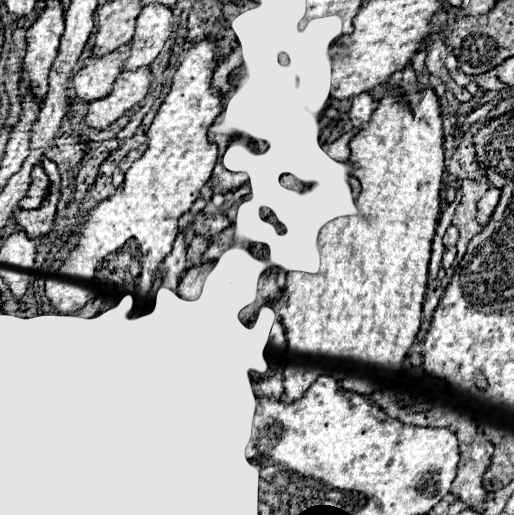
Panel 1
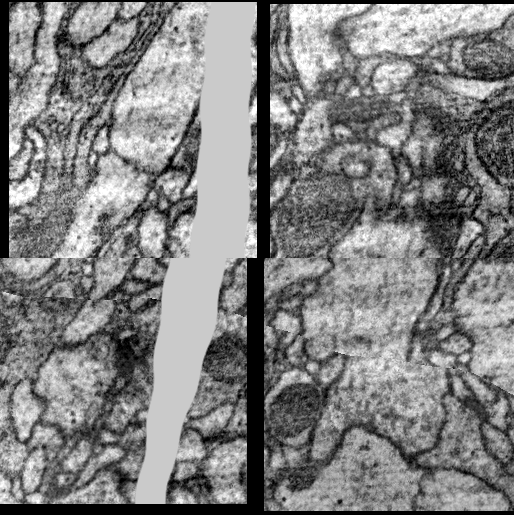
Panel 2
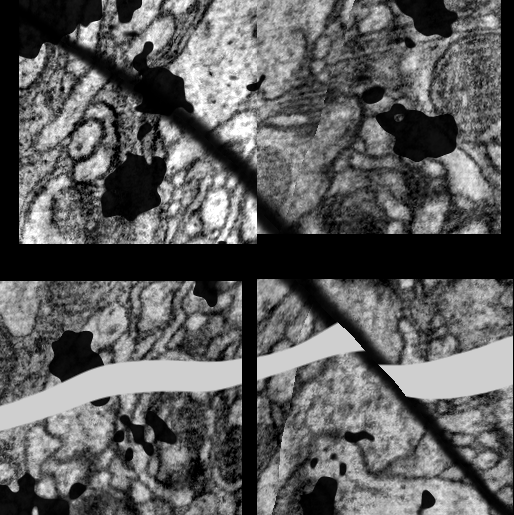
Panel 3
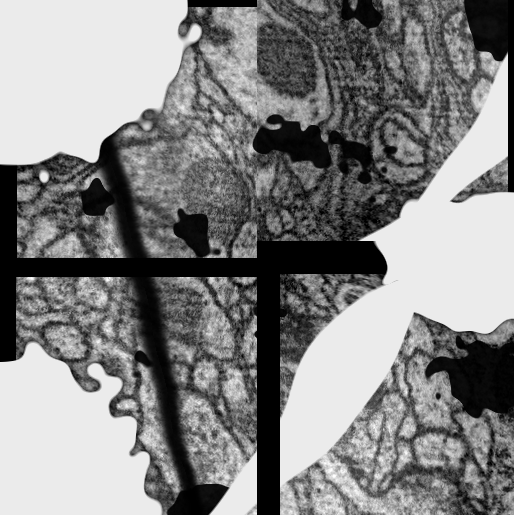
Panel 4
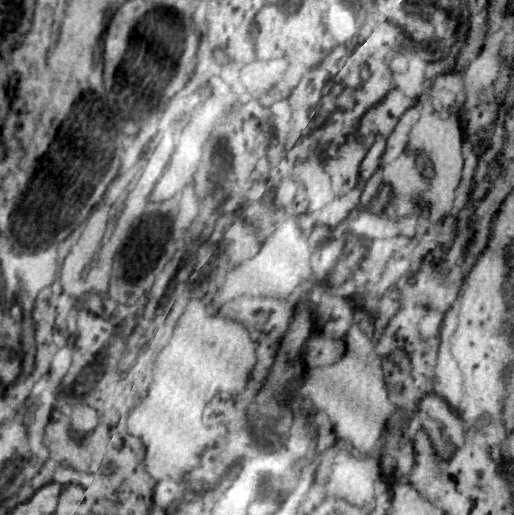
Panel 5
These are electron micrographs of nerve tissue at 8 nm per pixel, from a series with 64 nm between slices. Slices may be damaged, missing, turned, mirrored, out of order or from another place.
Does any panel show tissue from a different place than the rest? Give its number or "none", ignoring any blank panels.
5

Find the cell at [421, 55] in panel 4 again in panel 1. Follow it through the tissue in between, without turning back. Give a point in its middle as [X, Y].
[44, 39]

